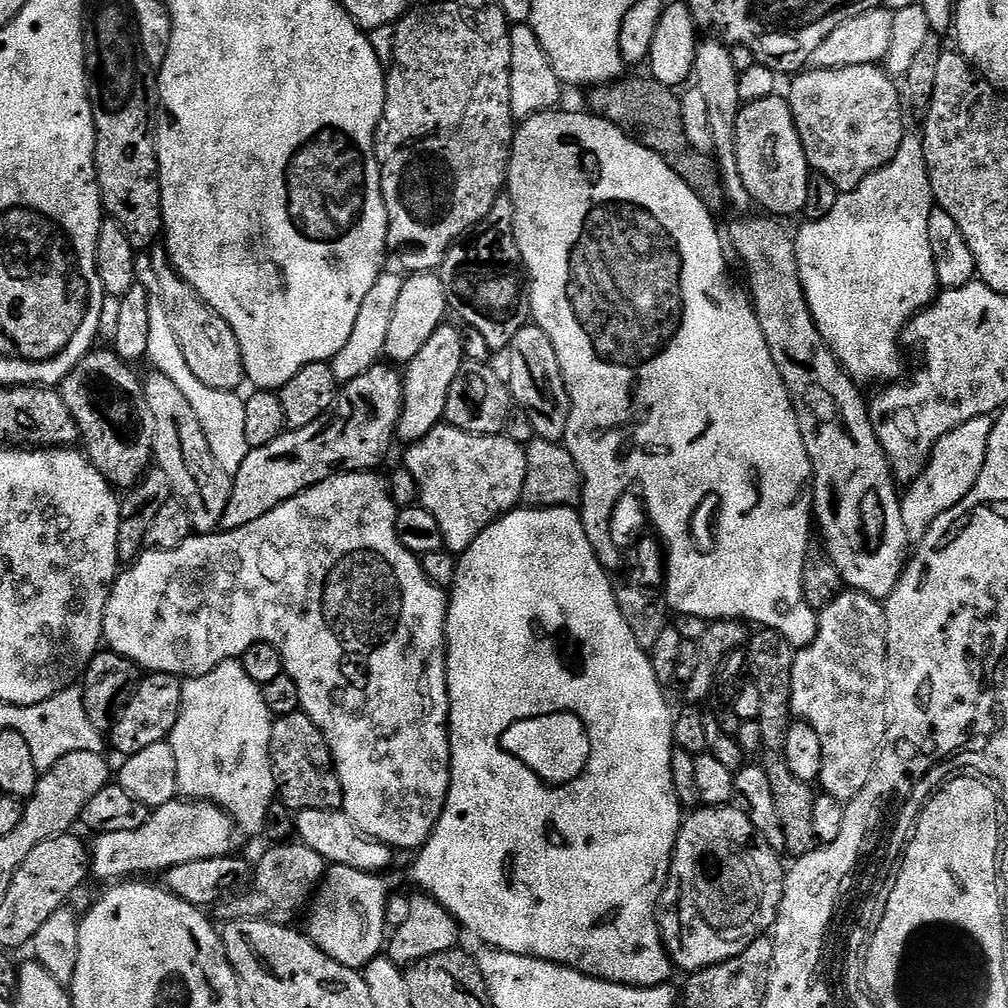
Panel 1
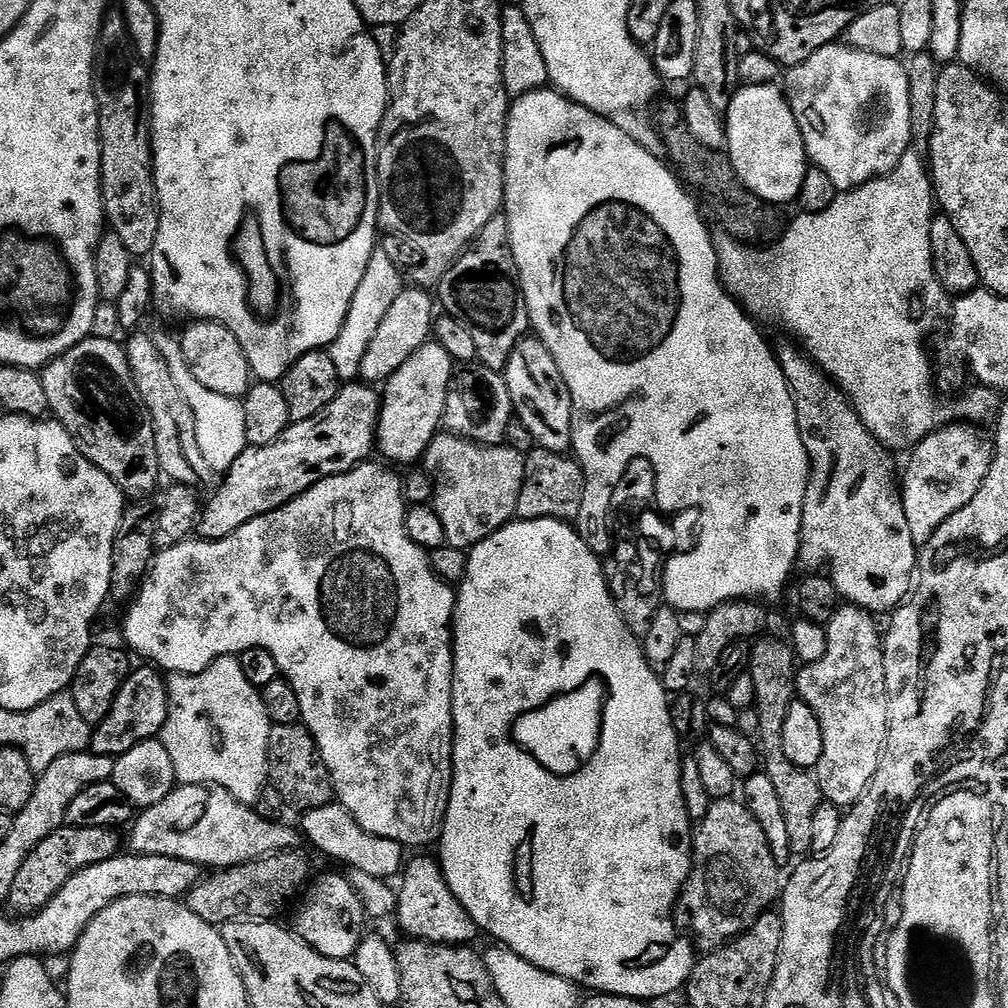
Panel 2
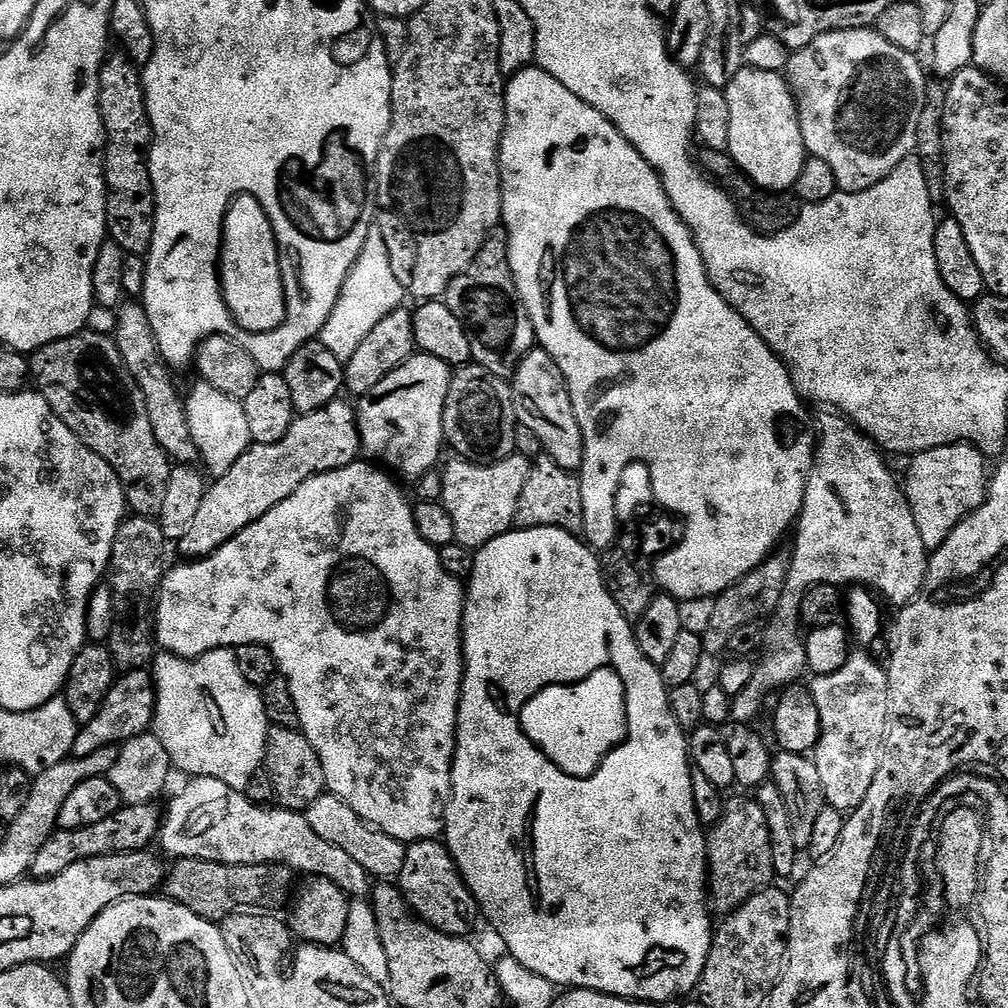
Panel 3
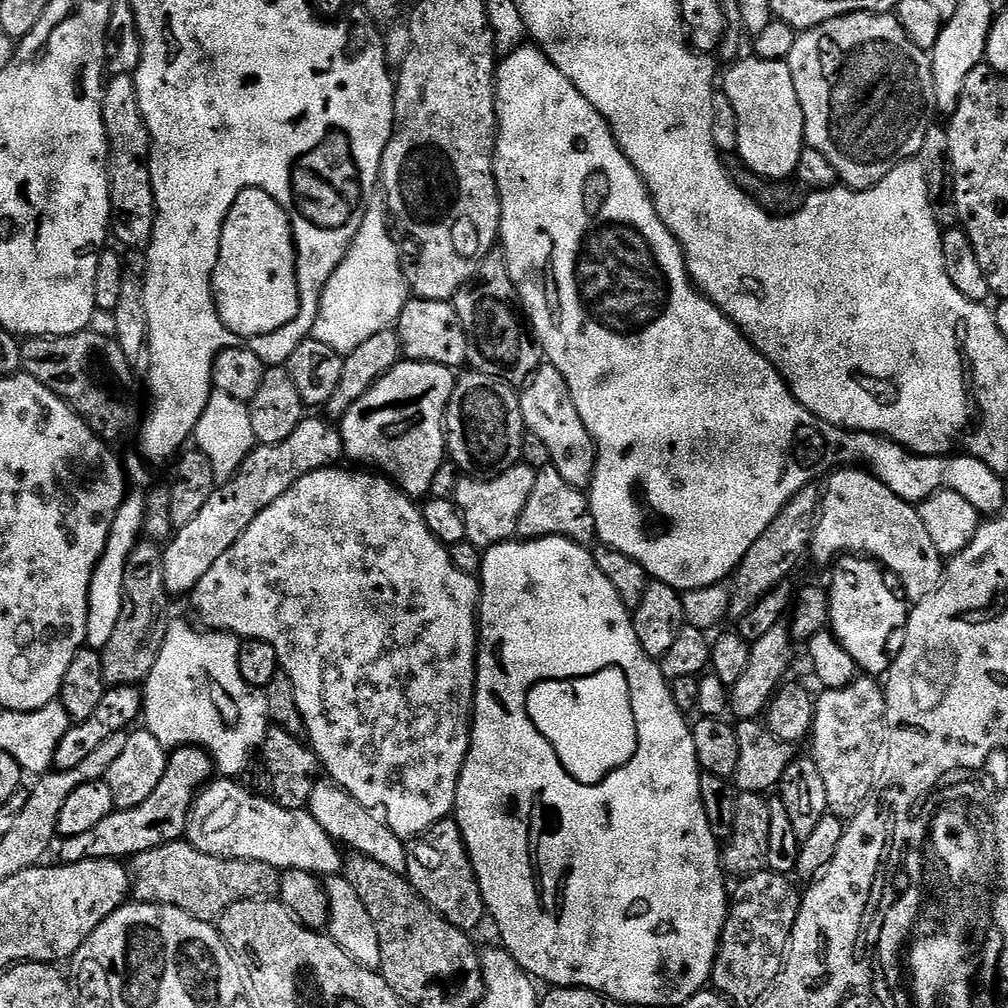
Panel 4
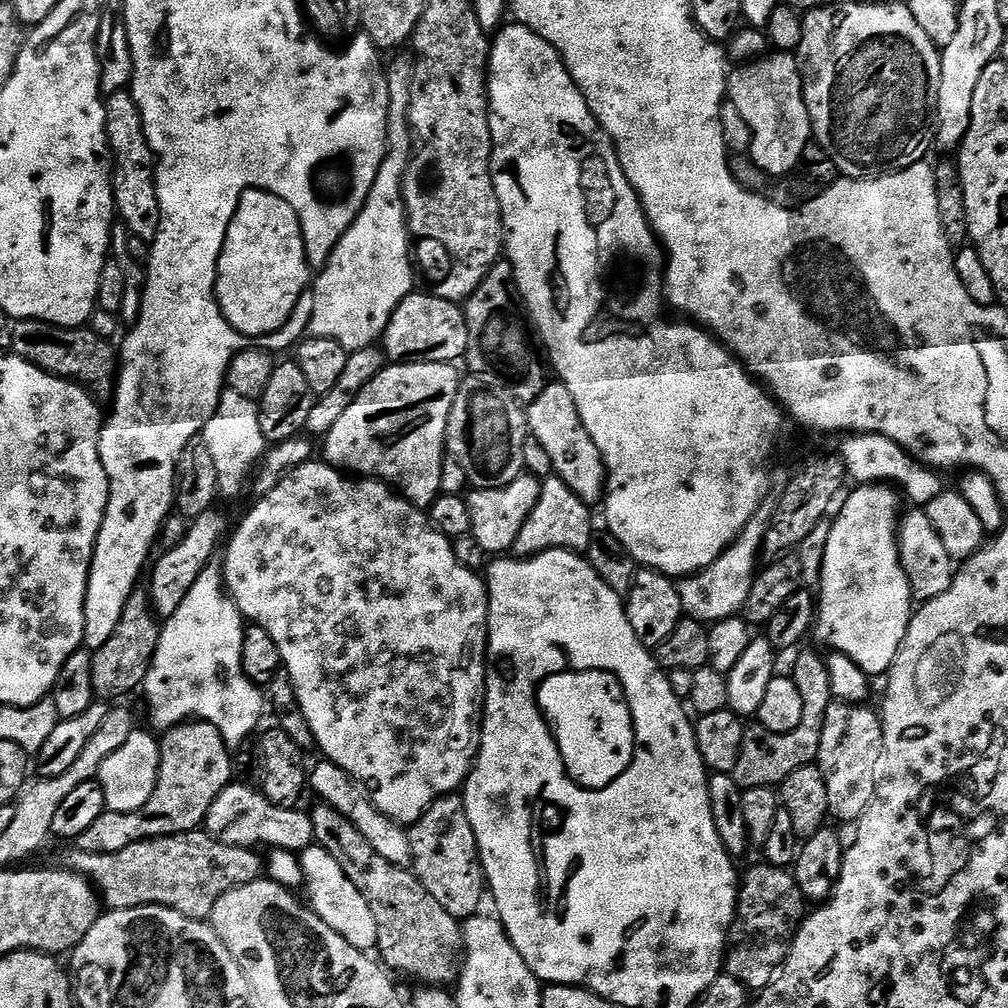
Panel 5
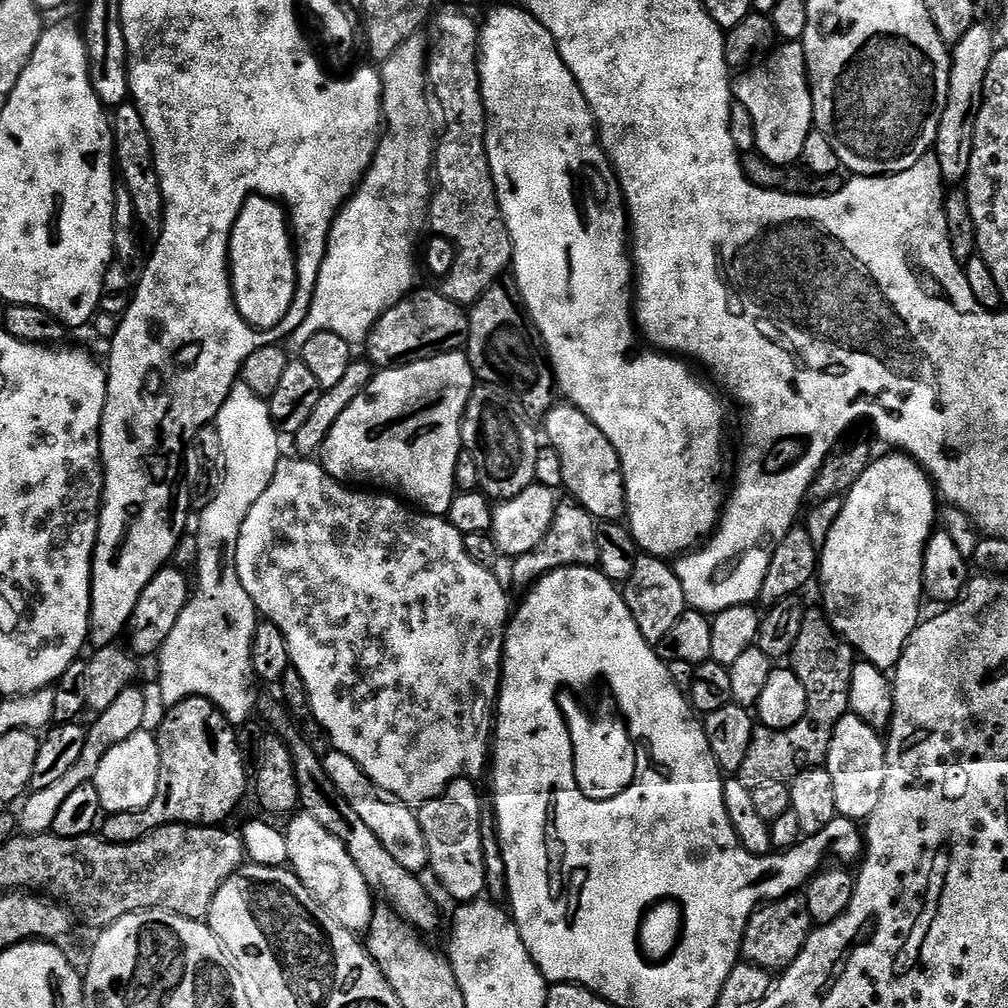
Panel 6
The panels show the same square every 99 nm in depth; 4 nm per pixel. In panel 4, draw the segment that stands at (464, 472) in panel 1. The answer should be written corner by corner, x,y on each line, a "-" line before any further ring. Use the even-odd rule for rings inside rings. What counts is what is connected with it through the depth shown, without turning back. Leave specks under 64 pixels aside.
521,462
501,476
461,478
454,499
466,522
467,540
481,550
487,550
495,544
503,544
513,539
516,536
518,518
522,518
522,510
526,510
526,502
530,499
530,494
534,494
536,473
537,469

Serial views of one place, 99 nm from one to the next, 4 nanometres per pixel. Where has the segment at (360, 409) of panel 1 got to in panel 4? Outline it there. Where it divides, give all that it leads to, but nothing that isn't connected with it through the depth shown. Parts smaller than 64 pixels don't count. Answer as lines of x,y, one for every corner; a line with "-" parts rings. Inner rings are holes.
305,418
298,430
286,438
286,442
261,444
253,448
239,470
223,481
214,494
210,494
198,518
175,529
172,539
167,541
163,549
169,597
187,597
198,586
198,582
202,582
202,574
209,572
210,566
214,566
214,562
218,562
218,558
222,558
222,554
226,554
226,550
230,550
238,538
242,538
250,522
254,522
254,518
258,518
266,506
278,502
278,498
282,498
282,494
286,494
286,490
290,490
298,478
335,465
339,461
336,459
344,456
339,427
324,420

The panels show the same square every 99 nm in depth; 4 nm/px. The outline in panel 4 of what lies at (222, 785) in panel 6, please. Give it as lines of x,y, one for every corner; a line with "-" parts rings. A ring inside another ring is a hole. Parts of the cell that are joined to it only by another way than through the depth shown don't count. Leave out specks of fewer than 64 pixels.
191,746
175,749
169,755
166,774
162,774
162,782
158,782
154,794
150,794
146,802
133,808
116,808
91,830
61,839
59,863
73,864
83,860
123,861
163,844
185,839
192,803
213,776
214,765
210,752

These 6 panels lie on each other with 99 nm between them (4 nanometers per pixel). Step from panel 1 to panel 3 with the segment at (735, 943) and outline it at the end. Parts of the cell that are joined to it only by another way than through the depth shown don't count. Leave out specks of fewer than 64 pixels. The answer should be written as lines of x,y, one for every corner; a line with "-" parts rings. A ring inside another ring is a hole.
740,794
725,803
724,812
707,833
708,838
708,895
713,909
727,914
743,904
756,892
773,883
774,854
766,814
756,799

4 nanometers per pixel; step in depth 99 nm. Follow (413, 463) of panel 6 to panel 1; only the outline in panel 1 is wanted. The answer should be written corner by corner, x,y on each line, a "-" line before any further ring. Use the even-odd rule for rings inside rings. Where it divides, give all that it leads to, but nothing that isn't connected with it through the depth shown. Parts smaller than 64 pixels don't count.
445,322
438,330
434,330
434,334
430,334
430,342
426,342
426,346
418,350
418,354
408,363
403,373
404,405
400,407
396,436
404,439
404,442
422,439
431,428
437,427
444,420
446,394
458,370
466,362
461,329
451,328
450,324

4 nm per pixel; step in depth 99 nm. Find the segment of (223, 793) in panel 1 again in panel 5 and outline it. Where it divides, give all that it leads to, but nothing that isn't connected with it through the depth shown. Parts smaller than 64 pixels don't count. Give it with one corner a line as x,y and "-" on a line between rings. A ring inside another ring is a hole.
216,562
209,564
198,576
198,582
190,586
190,594
182,598
182,606
163,621
160,629
158,650
142,685
153,729
167,730
185,722
203,722
217,728
229,746
239,746
251,737
248,735
259,726
264,706
266,710
266,696
257,685
250,683
244,673
242,642
245,627
243,614
224,586
223,567

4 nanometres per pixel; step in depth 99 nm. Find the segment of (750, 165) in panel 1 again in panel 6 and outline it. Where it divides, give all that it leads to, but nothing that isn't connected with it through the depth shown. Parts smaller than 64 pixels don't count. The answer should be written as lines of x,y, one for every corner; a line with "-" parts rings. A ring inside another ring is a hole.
781,43
767,59
737,76
740,77
734,80
734,100
746,106
750,118
754,118
756,152
771,164
795,165
802,154
802,146
806,146
806,138
814,130
812,85
808,82
803,43

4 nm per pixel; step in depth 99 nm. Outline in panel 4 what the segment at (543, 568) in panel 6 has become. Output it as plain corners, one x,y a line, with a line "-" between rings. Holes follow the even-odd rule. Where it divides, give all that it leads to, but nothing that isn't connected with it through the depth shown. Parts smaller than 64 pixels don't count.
549,466
539,469
534,482
534,494
530,494
530,499
526,502
526,510
522,510
522,518
518,518
516,536
520,540
564,536
576,544
591,545
596,540
596,527
587,495
581,489
570,486
570,482
566,482
566,478
562,478
562,474
558,474
556,468

